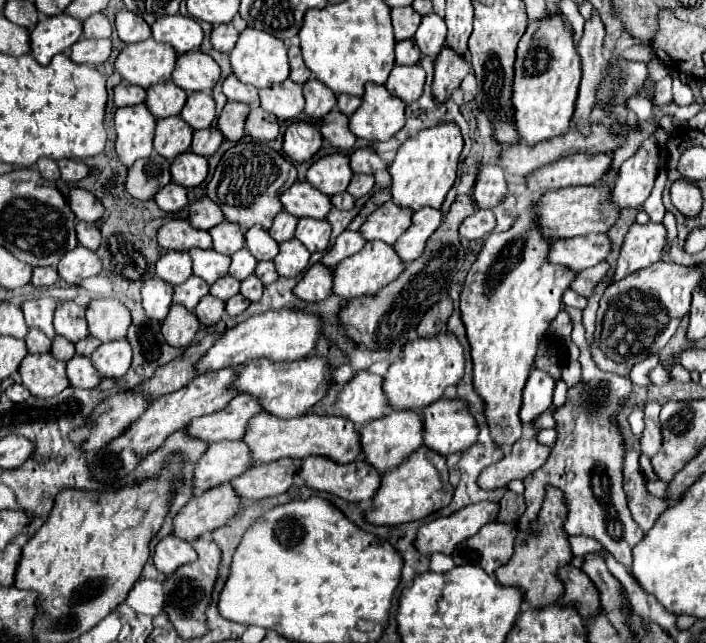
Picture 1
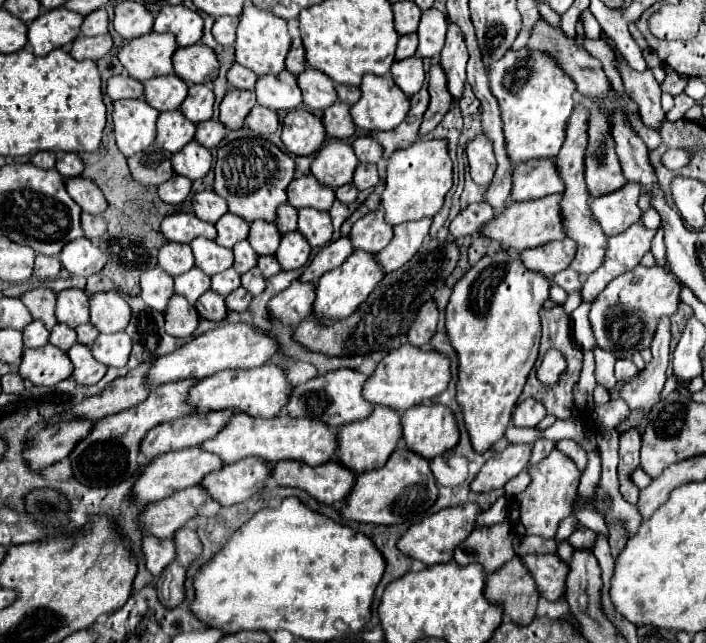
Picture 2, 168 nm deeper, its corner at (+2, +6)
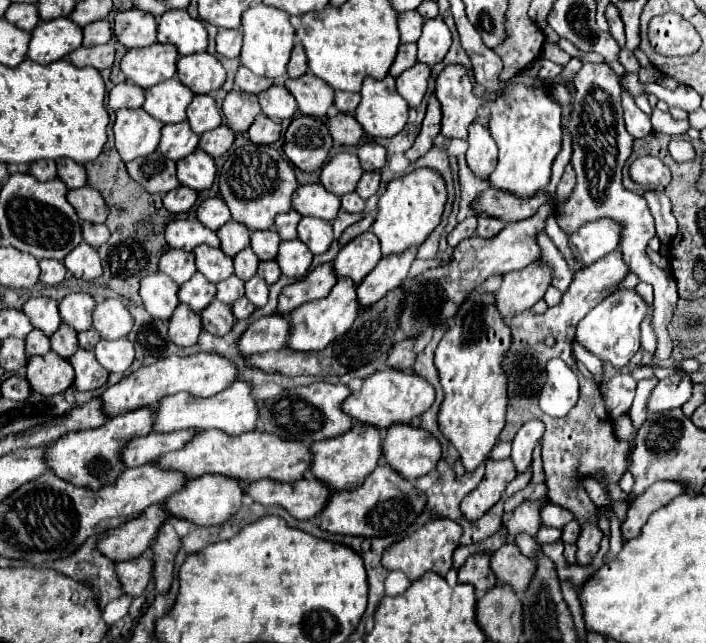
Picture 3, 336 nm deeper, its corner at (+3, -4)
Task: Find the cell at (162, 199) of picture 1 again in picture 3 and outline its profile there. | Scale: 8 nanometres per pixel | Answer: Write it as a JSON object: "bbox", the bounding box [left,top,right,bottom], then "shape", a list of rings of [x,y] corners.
{"bbox":[163,186,197,214],"shape":[[[177,186],[175,190],[167,192],[165,198],[163,198],[163,206],[173,212],[173,214],[179,214],[179,212],[187,212],[197,200],[197,192],[191,190],[191,188],[185,188],[185,186]]]}

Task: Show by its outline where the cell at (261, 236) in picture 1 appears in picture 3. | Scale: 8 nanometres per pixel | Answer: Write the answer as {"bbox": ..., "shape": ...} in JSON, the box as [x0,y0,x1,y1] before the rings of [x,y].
{"bbox":[251,230,281,260],"shape":[[[261,230],[251,234],[251,248],[259,256],[259,260],[275,260],[281,238],[275,230]]]}

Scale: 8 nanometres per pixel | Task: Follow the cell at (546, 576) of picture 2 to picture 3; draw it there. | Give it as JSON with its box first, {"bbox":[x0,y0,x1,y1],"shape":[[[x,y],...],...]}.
{"bbox":[491,544,535,598],"shape":[[[503,544],[491,554],[491,570],[501,584],[509,584],[521,598],[535,574],[535,564],[515,544]]]}

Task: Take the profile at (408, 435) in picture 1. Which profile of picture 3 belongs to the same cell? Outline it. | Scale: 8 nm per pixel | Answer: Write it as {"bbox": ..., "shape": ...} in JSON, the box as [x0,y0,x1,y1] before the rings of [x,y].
{"bbox":[309,422,381,490],"shape":[[[353,422],[349,432],[315,442],[309,448],[311,448],[309,472],[313,474],[313,478],[323,480],[323,484],[329,486],[329,490],[357,488],[375,470],[377,460],[381,458],[381,432],[369,424]]]}

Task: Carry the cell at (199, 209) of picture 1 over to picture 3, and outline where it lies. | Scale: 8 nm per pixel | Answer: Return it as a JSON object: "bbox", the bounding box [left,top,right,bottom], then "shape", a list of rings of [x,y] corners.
{"bbox":[197,196,231,230],"shape":[[[215,196],[215,198],[207,198],[199,204],[197,218],[203,226],[207,226],[211,230],[219,230],[225,222],[231,220],[231,214],[229,214],[227,204],[221,200],[221,196]]]}

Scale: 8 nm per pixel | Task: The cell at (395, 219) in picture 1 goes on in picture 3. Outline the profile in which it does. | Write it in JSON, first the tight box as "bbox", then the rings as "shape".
{"bbox":[333,232,381,286],"shape":[[[365,232],[345,244],[333,260],[333,272],[337,278],[351,278],[355,286],[375,268],[381,260],[379,240],[373,232]]]}

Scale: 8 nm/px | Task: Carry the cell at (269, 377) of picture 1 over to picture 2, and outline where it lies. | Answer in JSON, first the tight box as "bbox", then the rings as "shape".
{"bbox":[188,364,292,418],"shape":[[[274,364],[260,366],[256,370],[224,370],[220,374],[212,374],[212,378],[200,380],[188,394],[188,402],[198,410],[242,410],[260,418],[274,418],[288,402],[288,394],[292,392],[292,384],[286,378],[286,370]]]}

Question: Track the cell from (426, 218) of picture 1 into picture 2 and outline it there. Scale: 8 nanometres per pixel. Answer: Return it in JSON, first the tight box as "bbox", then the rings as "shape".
{"bbox":[376,218,430,272],"shape":[[[420,218],[420,222],[402,222],[400,226],[394,226],[392,242],[376,254],[376,260],[384,266],[386,272],[404,266],[418,252],[428,236],[430,224],[430,218]]]}

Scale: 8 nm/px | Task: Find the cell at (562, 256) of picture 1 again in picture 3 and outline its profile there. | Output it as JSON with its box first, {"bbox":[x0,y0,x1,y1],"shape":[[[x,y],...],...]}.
{"bbox":[495,262,551,318],"shape":[[[539,262],[515,272],[507,272],[501,288],[495,292],[495,304],[503,318],[509,318],[515,312],[529,310],[537,300],[541,300],[549,284],[551,268]]]}

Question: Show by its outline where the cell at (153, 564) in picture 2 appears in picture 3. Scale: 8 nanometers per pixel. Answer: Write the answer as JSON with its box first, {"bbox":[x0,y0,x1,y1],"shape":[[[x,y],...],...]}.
{"bbox":[115,556,153,598],"shape":[[[139,556],[115,564],[115,574],[123,588],[123,594],[129,594],[133,598],[141,596],[141,592],[151,580],[151,572],[153,572],[153,562],[147,556]]]}

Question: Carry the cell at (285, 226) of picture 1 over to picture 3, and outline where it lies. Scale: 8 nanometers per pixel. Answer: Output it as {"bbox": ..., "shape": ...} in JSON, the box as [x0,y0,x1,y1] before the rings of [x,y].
{"bbox":[275,210,301,240],"shape":[[[289,210],[287,214],[279,214],[275,218],[275,230],[283,240],[293,240],[297,238],[297,224],[301,220],[301,214],[297,210]]]}

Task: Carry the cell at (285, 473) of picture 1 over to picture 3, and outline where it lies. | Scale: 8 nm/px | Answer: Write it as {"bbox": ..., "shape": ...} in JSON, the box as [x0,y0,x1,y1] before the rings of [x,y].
{"bbox":[163,476,243,526],"shape":[[[199,476],[193,480],[187,480],[185,486],[175,492],[171,498],[167,498],[163,504],[171,508],[173,518],[183,518],[189,522],[195,522],[197,526],[219,526],[227,522],[239,508],[241,508],[241,496],[243,496],[243,484],[239,480],[231,480],[227,476]]]}

